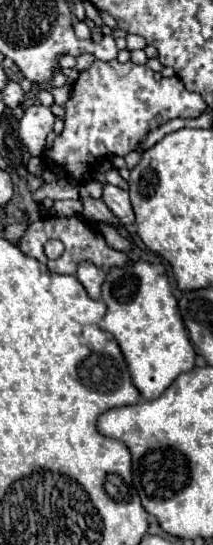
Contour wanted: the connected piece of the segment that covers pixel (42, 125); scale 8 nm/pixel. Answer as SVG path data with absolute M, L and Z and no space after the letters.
M31 105L25 115L19 121L19 137L27 151L33 157L39 157L45 147L45 137L53 131L55 115L49 107L43 105Z

